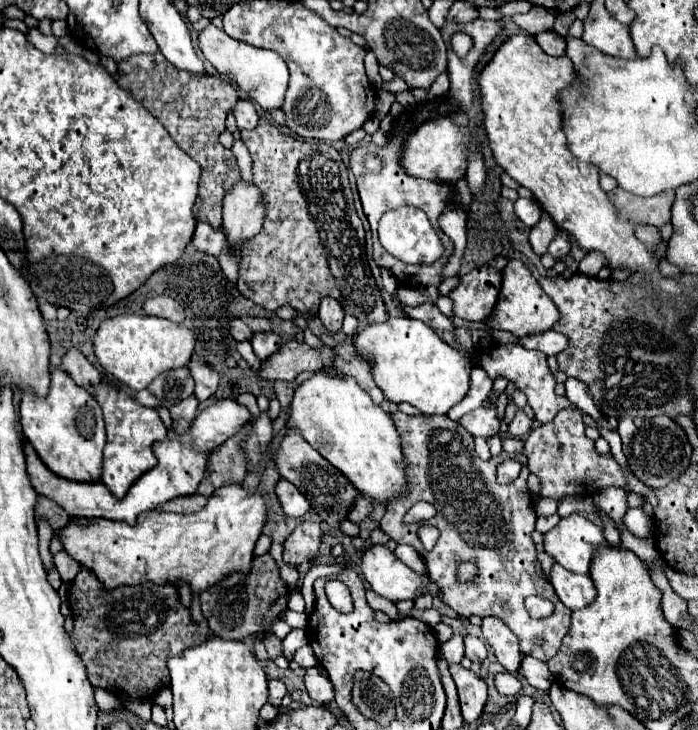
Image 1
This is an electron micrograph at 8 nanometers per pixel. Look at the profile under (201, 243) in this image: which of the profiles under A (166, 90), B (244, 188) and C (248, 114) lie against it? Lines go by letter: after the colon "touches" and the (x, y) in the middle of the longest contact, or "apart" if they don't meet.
A: touches (209, 223)
B: touches (225, 233)
C: apart

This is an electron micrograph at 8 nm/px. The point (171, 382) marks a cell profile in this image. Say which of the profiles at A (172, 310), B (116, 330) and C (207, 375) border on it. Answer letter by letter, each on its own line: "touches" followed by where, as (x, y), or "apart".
A: apart
B: touches (163, 373)
C: touches (192, 378)

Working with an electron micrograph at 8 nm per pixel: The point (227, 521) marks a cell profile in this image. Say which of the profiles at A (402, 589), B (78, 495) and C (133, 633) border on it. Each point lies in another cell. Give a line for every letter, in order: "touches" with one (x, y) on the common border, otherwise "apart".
A: apart
B: touches (117, 520)
C: touches (125, 584)

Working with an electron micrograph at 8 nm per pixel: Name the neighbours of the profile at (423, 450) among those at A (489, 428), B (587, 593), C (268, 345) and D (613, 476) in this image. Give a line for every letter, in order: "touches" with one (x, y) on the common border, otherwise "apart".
A: touches (466, 429)
B: touches (558, 597)
C: apart
D: touches (526, 462)

